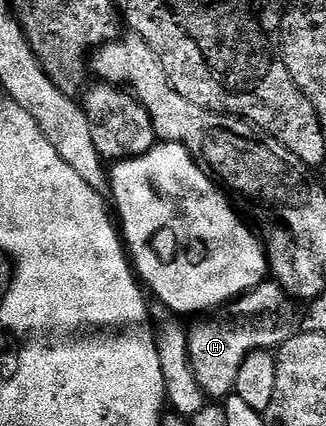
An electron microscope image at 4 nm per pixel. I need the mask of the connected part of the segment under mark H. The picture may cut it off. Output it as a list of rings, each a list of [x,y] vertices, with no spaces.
[[[266,281],[232,304],[231,310],[237,319],[225,319],[222,323],[197,321],[194,327],[188,328],[191,369],[195,369],[195,381],[199,381],[206,397],[221,401],[234,394],[240,366],[249,354],[272,352],[294,335],[299,327],[299,311],[297,315],[293,307],[296,307],[294,300],[278,283]]]

